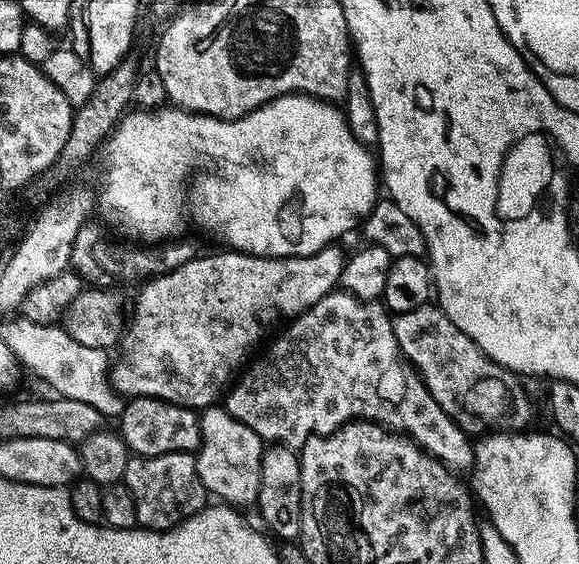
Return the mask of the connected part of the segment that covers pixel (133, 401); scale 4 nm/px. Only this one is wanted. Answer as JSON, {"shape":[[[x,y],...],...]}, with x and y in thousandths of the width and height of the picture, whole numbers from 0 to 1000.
{"shape":[[[228,704],[212,716],[207,773],[226,805],[268,810],[285,803],[335,803],[349,787],[344,734],[320,718],[278,711],[268,704]]]}

